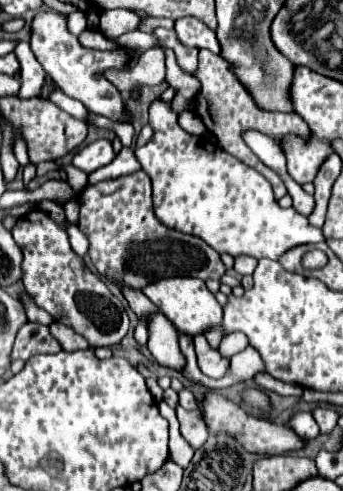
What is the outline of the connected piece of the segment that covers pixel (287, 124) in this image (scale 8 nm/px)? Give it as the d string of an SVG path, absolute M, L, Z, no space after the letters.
M202 49L202 51L200 51L200 59L198 59L198 69L196 69L192 75L200 81L200 89L198 89L196 97L194 97L194 111L196 111L198 117L202 117L206 129L208 129L212 135L216 135L218 145L220 145L226 153L238 157L242 163L246 163L248 167L252 167L252 169L256 169L258 173L262 173L262 175L270 181L276 199L284 197L284 195L287 194L287 190L284 183L282 183L282 179L280 179L280 175L278 175L274 169L266 167L266 165L250 151L250 147L242 141L242 133L248 131L248 129L260 131L260 133L268 135L278 147L282 147L286 133L288 133L288 135L296 135L296 137L304 137L304 139L308 141L308 139L310 139L310 130L307 123L296 112L272 113L272 111L262 111L262 109L258 109L258 107L254 105L252 97L246 93L244 85L242 85L240 81L236 81L236 77L234 77L232 71L228 69L226 61L222 61L216 53L210 53L210 51Z

